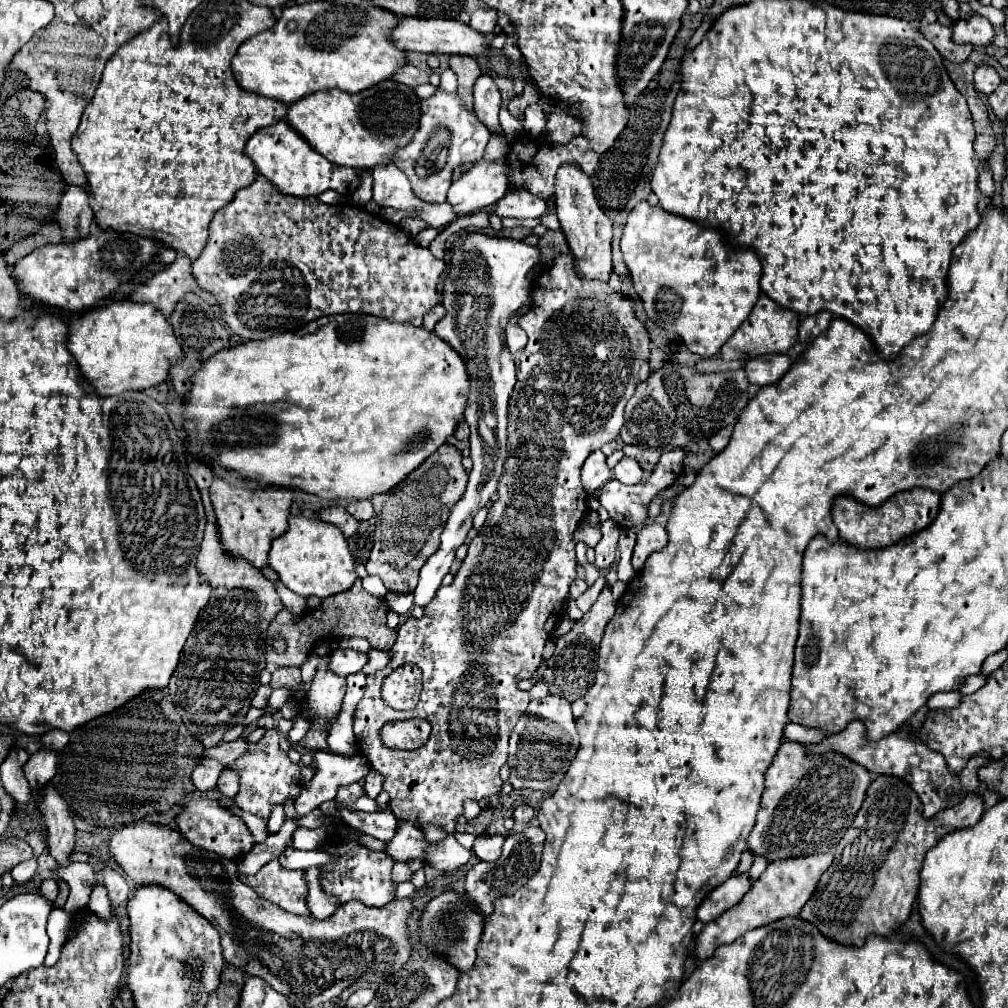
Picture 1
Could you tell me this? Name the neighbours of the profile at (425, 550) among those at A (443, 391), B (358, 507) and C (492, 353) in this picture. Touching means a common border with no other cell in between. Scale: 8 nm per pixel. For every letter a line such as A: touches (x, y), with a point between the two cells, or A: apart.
A: touches (408, 474)
B: touches (372, 506)
C: touches (441, 533)

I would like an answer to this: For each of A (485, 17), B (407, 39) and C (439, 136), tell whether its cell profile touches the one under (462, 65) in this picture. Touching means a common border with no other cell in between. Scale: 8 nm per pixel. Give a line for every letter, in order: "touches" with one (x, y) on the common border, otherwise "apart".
A: apart
B: touches (461, 55)
C: touches (461, 99)

